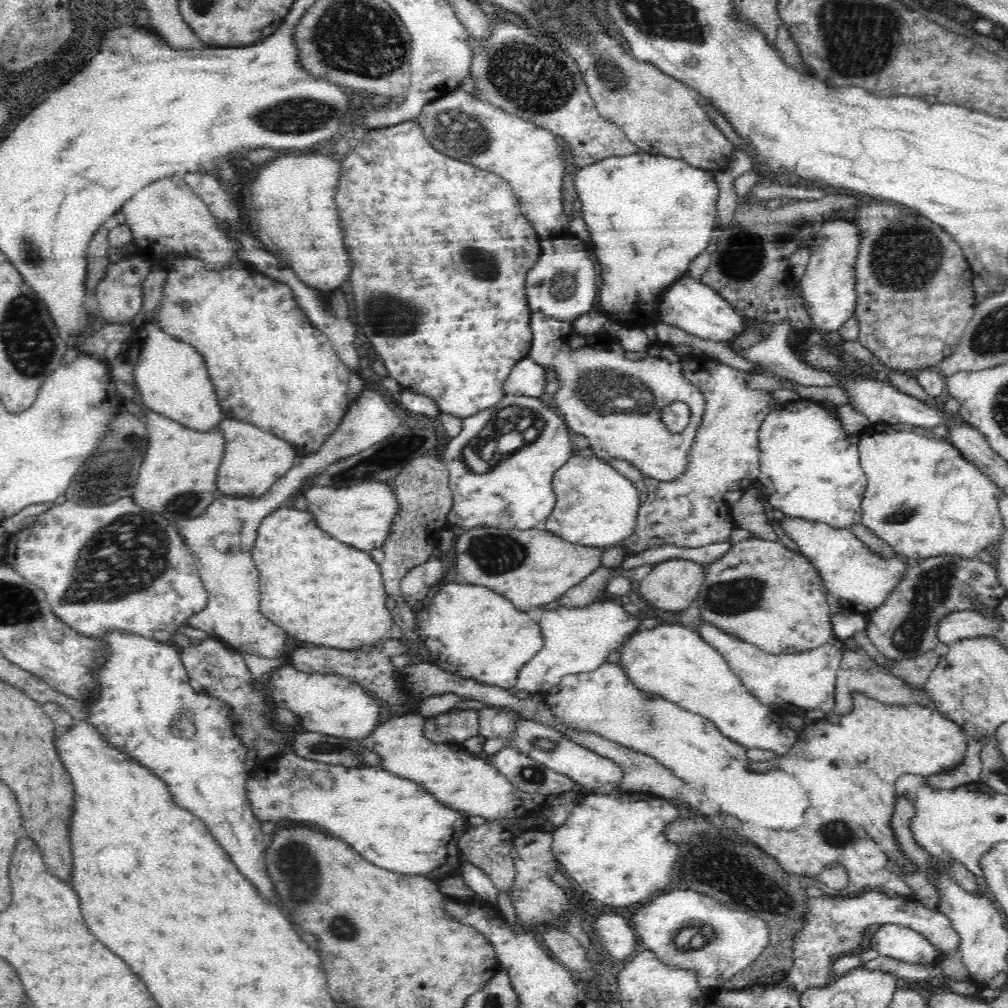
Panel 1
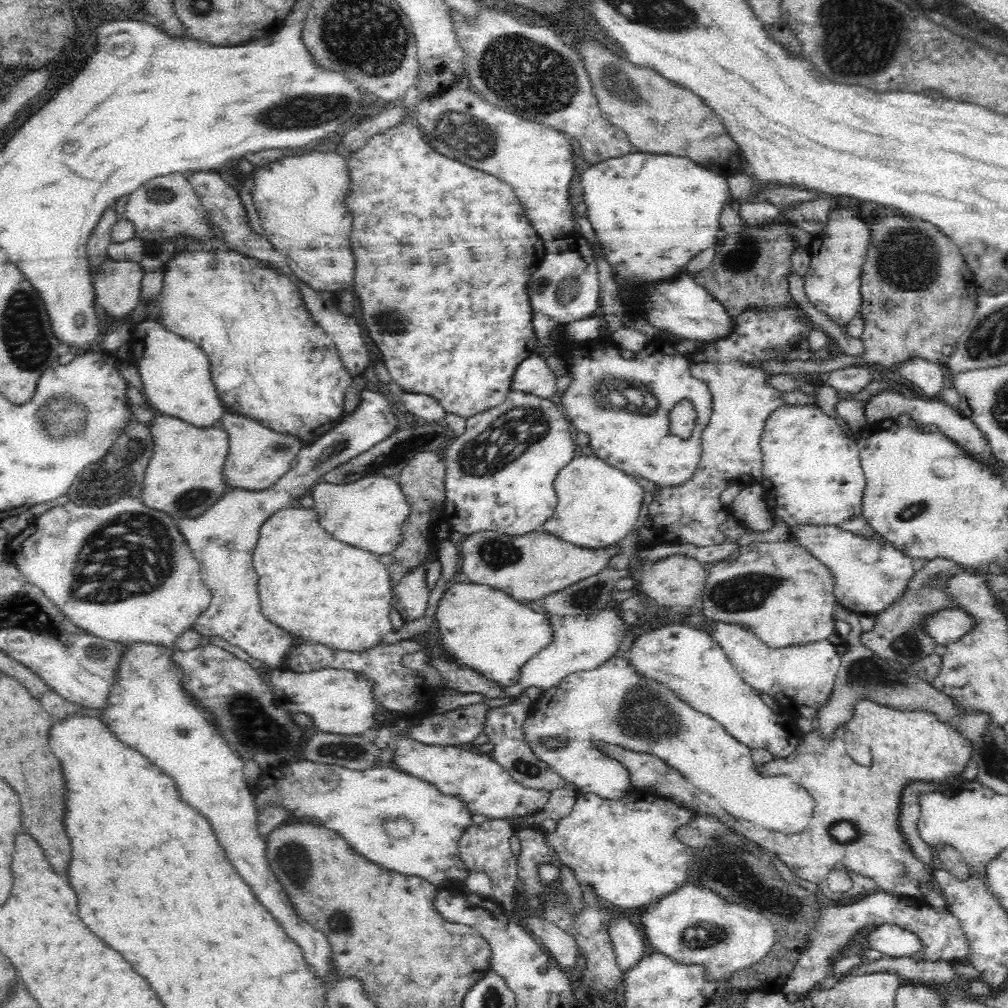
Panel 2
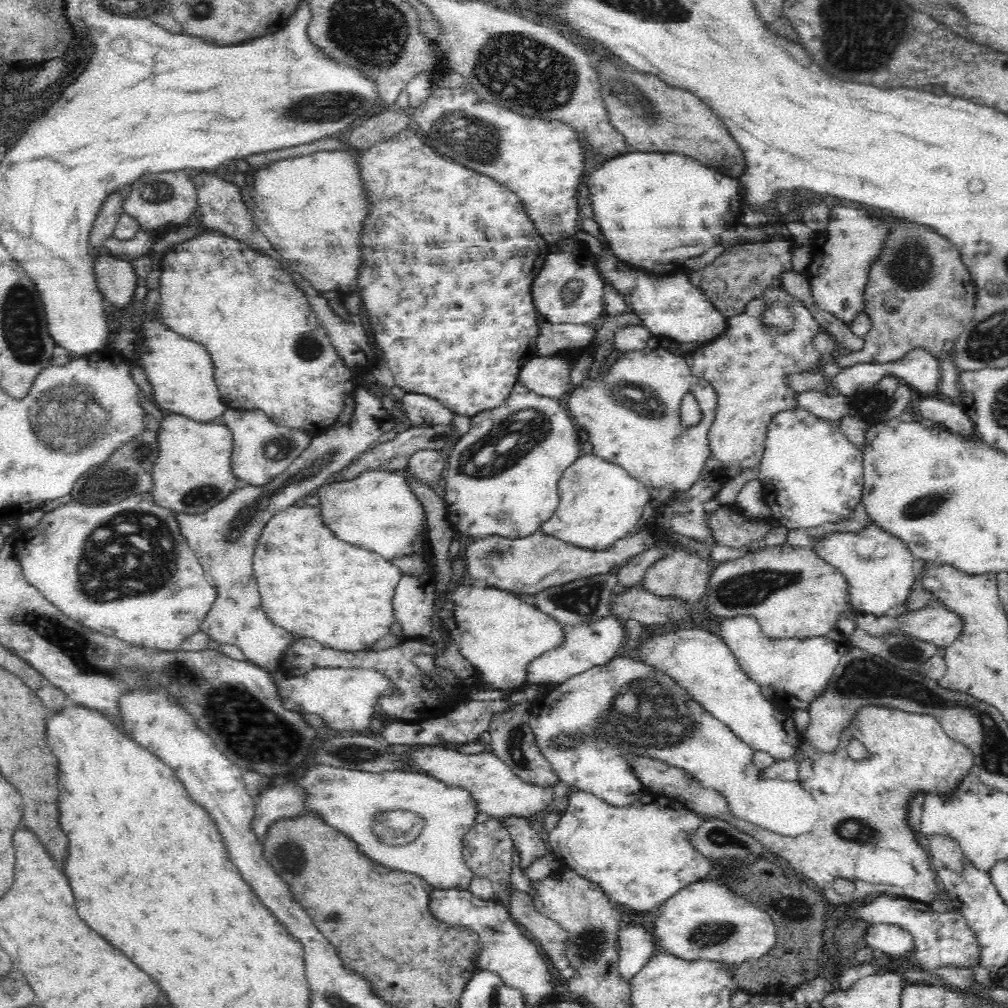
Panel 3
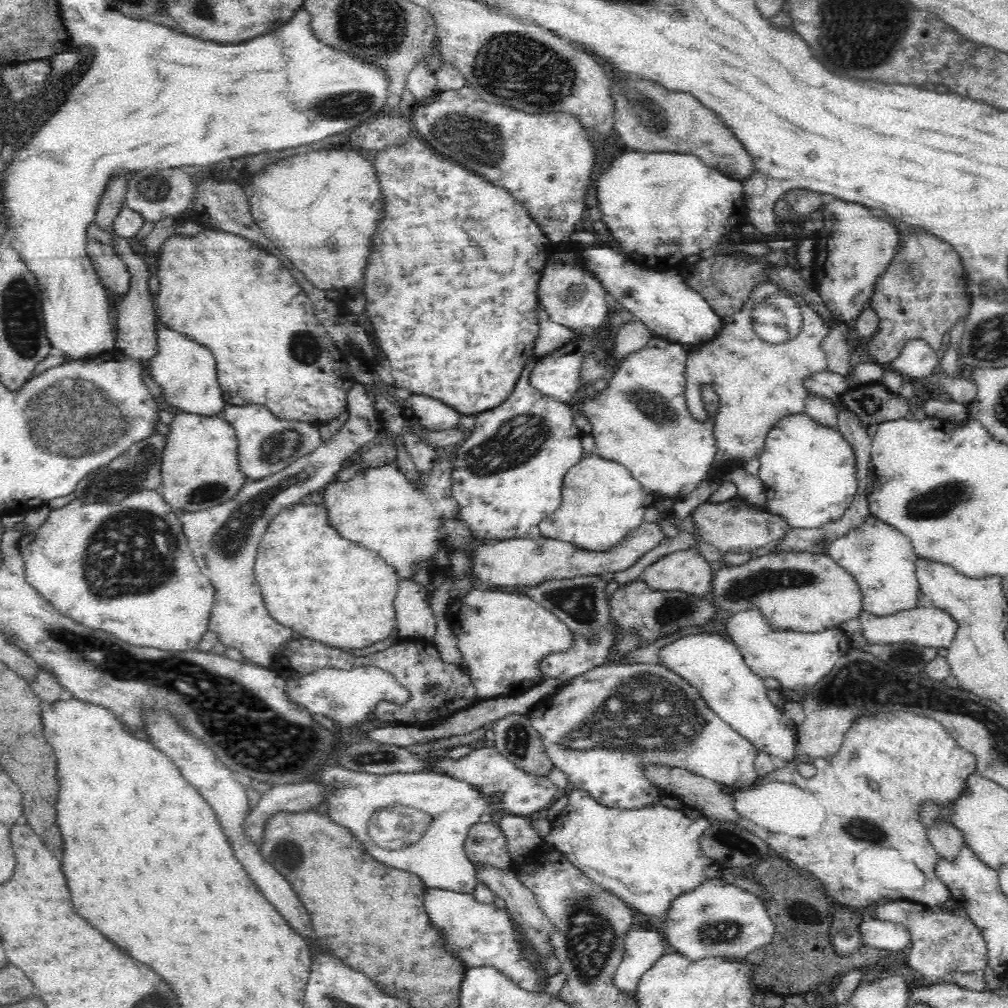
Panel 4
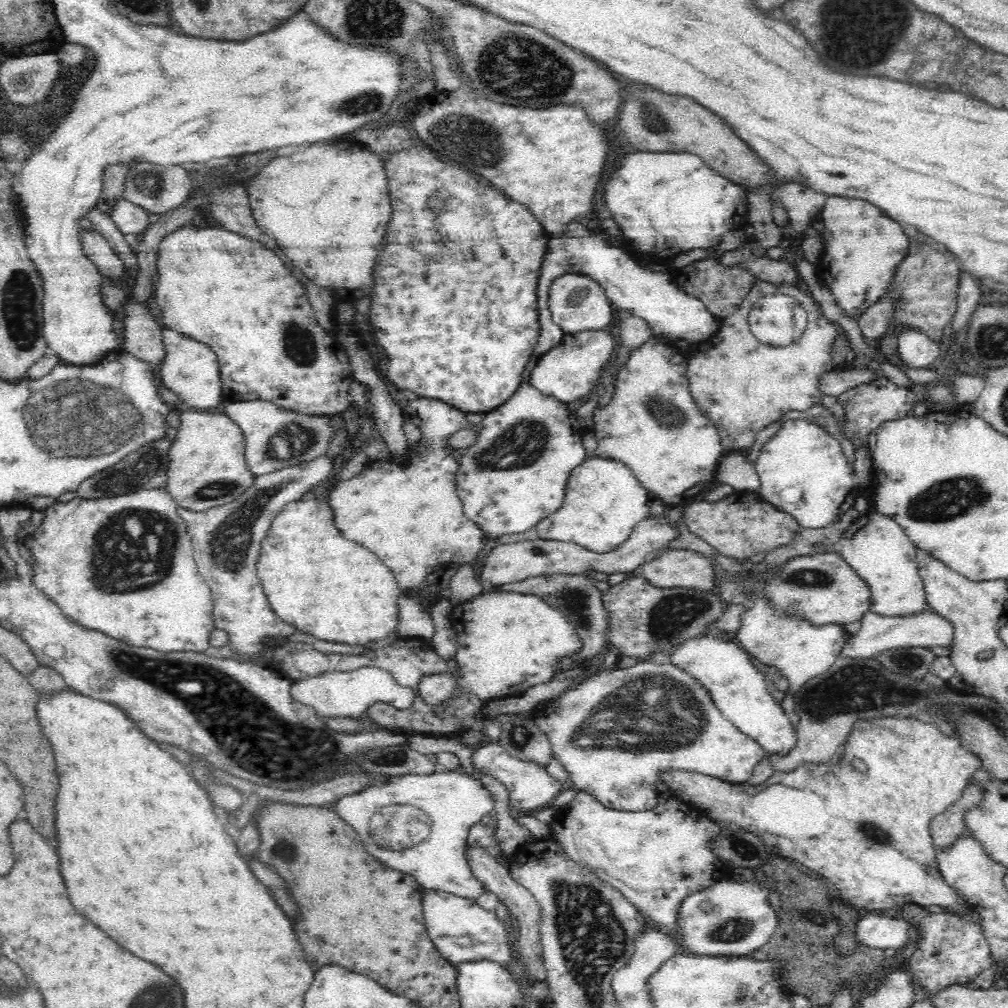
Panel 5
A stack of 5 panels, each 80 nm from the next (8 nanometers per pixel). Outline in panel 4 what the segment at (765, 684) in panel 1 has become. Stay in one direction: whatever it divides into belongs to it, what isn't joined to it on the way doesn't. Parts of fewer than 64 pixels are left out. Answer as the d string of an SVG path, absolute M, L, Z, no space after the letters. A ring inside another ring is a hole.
M758 607L732 614L727 620L724 636L727 640L732 641L736 645L736 649L744 655L744 661L752 669L752 672L762 679L774 677L774 679L780 681L780 689L784 688L784 692L788 692L788 696L792 696L792 694L802 696L811 686L816 684L817 680L826 676L834 668L836 661L852 648L851 637L840 627L830 627L813 633L780 631L780 629L774 629L772 625L768 626L768 621L764 619L764 615L762 615L762 611Z

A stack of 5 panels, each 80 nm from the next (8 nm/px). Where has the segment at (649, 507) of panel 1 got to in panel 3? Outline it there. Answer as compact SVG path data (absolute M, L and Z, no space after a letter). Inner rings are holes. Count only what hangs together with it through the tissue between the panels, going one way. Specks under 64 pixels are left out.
M768 288L768 292L764 292L764 296L758 299L757 304L748 303L740 315L728 317L728 328L722 336L713 341L699 344L695 351L687 354L687 363L692 376L707 380L718 396L716 418L714 418L710 432L708 432L710 456L704 464L700 480L696 480L687 491L674 492L675 494L669 503L655 508L653 516L646 525L657 539L665 538L665 529L670 529L669 531L681 536L715 545L714 537L712 537L707 525L707 516L721 507L721 504L716 500L716 495L726 482L730 482L732 478L744 470L759 468L763 457L768 424L779 412L798 407L799 394L788 385L788 378L790 378L790 374L798 374L798 372L821 370L819 366L822 353L816 351L812 346L814 338L820 332L824 332L821 325L814 321L811 312L799 299L786 294L784 291Z

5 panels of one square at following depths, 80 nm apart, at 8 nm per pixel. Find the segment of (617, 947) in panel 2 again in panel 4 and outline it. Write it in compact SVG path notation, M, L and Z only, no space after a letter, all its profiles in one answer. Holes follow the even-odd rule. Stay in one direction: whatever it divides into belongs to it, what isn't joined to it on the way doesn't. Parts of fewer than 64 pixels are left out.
M632 930L626 936L626 952L616 969L613 985L636 1000L638 982L646 970L654 966L654 962L662 958L669 948L662 933L654 930Z

